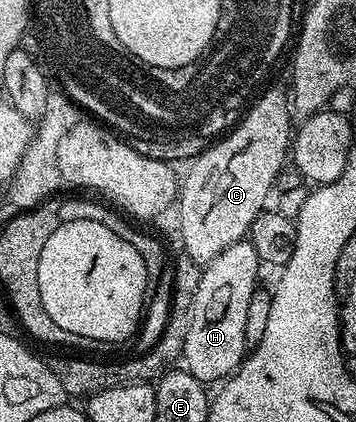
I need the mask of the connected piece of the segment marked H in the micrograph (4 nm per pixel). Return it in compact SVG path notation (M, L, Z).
M243 241L228 245L224 253L201 268L199 285L191 298L189 323L180 359L184 370L203 385L217 384L233 375L248 354L244 324L248 317L248 301L252 301L252 293L259 286L258 267L260 260L256 249L250 242Z

